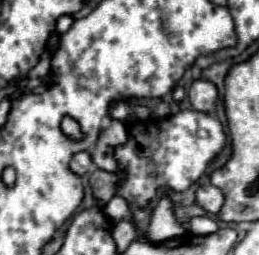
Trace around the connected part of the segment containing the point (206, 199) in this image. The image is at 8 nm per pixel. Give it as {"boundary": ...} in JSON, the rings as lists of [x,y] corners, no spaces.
{"boundary":[[[206,184],[206,186],[200,186],[196,190],[196,202],[200,208],[204,208],[208,214],[218,214],[218,210],[222,208],[222,190],[218,190],[216,186],[212,184]]]}

